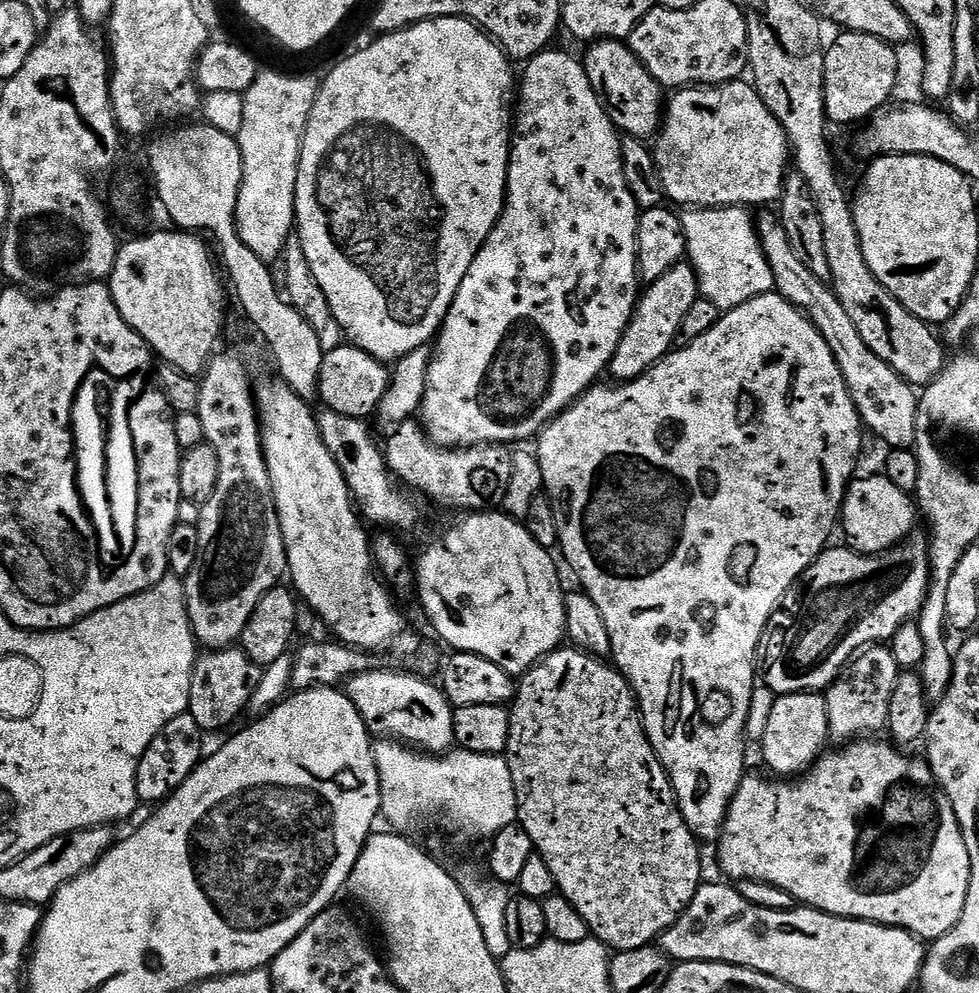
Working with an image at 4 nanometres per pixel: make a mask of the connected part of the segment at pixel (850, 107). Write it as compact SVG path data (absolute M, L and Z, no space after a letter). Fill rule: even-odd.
M847 30L841 31L839 35L832 45L827 45L824 53L824 109L833 125L859 125L889 103L887 100L891 98L892 91L896 88L896 79L900 76L900 60L896 57L897 49L877 36Z

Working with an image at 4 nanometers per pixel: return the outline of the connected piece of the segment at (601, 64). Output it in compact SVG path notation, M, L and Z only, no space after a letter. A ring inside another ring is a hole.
M598 40L582 63L590 78L590 86L598 94L606 114L617 129L628 138L652 138L659 133L666 111L666 92L660 83L642 66L642 62L632 53L627 43L618 40Z

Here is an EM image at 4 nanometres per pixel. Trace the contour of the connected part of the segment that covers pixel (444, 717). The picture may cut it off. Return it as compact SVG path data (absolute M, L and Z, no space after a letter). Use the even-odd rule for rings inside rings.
M373 668L347 681L344 692L354 702L373 735L399 740L401 743L424 749L431 755L443 755L455 745L455 709L443 689L437 683L432 683L434 682L412 672L404 674Z

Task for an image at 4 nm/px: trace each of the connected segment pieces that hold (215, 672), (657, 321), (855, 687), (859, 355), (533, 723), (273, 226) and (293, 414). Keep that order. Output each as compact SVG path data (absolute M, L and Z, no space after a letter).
M239 646L205 651L192 672L187 715L192 716L206 734L230 727L240 715L247 713L250 698L262 682L263 674L264 668L253 662Z
M691 263L675 264L670 270L666 270L666 274L662 274L662 278L651 281L641 291L636 308L632 311L632 320L626 326L618 342L618 350L608 364L607 371L612 372L613 378L616 379L613 381L637 380L673 351L680 334L682 318L686 318L690 306L694 306L697 299L696 271L692 269Z
M871 645L863 649L841 673L841 676L828 689L825 689L829 737L834 742L836 740L845 743L883 731L888 725L892 693L897 688L901 673L902 669L887 645Z
M772 210L761 212L764 213L757 215L754 220L756 237L760 239L766 262L770 264L770 270L774 274L775 291L780 293L783 300L790 301L799 312L804 313L816 327L818 334L826 338L826 346L830 346L838 362L838 370L842 370L842 378L846 382L848 393L852 395L863 427L871 435L873 432L878 439L885 440L889 449L912 448L916 443L917 389L889 364L882 362L882 358L878 358L878 354L874 354L874 350L866 346L866 342L862 342L862 334L858 334L854 322L850 322L846 310L842 310L842 302L838 302L836 293L806 267L806 262L802 262L798 254L794 254L790 238L780 224L779 215Z
M561 646L549 656L544 656L540 663L524 673L516 689L516 698L510 705L510 738L506 759L514 778L518 823L526 830L526 834L530 834L536 852L546 862L546 866L550 866L550 874L559 895L571 902L574 910L582 914L582 918L586 918L589 933L616 952L649 947L653 941L663 936L664 931L688 909L689 902L700 888L701 845L682 818L680 807L676 805L672 783L668 781L668 774L644 732L640 709L632 688L628 685L628 679L617 672L611 663L605 662L601 657L591 656L588 652L581 652L575 646Z
M261 71L243 93L242 130L238 137L242 154L242 186L238 194L236 233L269 262L284 255L287 236L296 223L296 179L300 148L310 110L316 101L318 80L312 76L283 76Z
M279 378L261 385L259 383L254 395L260 413L260 437L270 474L270 486L288 555L287 575L290 580L292 576L291 587L303 603L305 600L324 619L325 626L336 635L333 637L339 643L361 648L369 654L377 654L383 648L390 647L403 634L404 616L374 567L370 536L368 540L369 529L358 515L357 505L338 462L334 462L330 450L326 450L326 442L322 442L322 434L316 424L317 413L308 409L311 408L309 401L294 394L294 390L290 390L290 386Z

